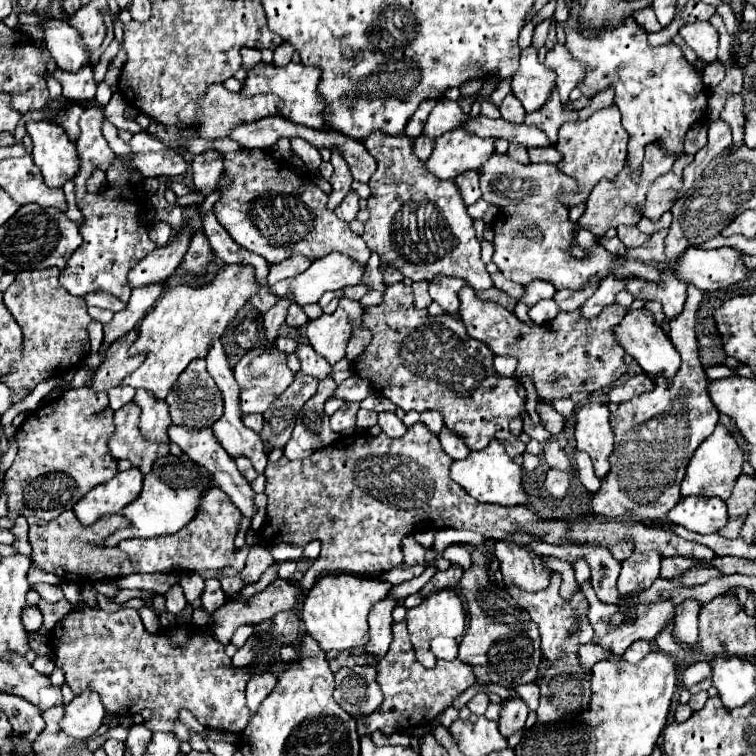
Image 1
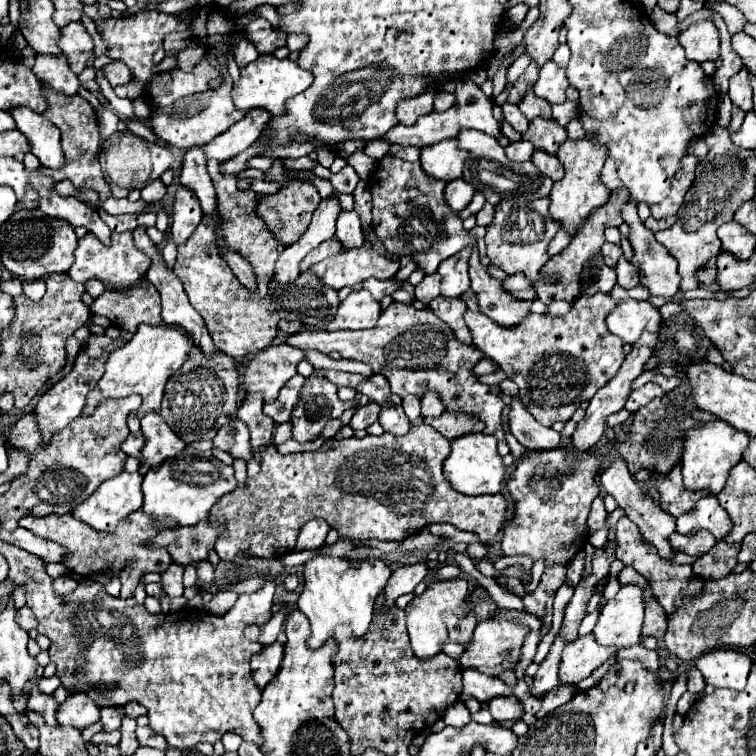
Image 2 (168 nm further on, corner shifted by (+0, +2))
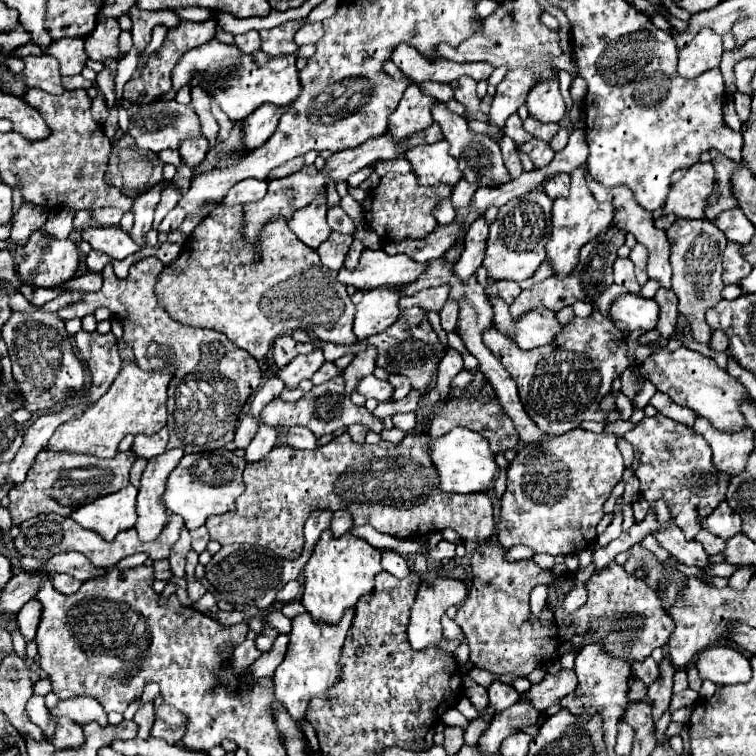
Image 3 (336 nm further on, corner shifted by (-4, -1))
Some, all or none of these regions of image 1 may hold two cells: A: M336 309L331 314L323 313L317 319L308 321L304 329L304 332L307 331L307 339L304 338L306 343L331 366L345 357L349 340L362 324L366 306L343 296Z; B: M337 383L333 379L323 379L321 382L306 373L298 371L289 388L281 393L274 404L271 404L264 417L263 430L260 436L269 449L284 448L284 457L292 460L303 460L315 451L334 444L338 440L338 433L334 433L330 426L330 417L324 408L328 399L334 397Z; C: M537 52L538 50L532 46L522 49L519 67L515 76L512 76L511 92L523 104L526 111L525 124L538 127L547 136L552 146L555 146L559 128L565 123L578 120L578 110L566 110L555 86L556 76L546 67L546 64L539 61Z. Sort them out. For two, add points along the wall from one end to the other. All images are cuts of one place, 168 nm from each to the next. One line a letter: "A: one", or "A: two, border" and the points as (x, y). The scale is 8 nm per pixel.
A: one
B: two, border (320, 382), (317, 385), (316, 391), (300, 408), (290, 437), (284, 447)
C: two, border (555, 88), (550, 92), (546, 102), (540, 108), (526, 114)

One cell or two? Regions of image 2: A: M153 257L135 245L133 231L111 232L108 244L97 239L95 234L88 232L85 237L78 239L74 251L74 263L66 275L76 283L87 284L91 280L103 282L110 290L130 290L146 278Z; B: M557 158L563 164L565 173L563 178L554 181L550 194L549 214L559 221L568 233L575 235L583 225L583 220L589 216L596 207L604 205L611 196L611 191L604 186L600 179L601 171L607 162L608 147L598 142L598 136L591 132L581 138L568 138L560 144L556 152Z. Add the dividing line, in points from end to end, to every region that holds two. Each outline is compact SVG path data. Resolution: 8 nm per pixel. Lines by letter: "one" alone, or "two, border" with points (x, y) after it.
A: one
B: one

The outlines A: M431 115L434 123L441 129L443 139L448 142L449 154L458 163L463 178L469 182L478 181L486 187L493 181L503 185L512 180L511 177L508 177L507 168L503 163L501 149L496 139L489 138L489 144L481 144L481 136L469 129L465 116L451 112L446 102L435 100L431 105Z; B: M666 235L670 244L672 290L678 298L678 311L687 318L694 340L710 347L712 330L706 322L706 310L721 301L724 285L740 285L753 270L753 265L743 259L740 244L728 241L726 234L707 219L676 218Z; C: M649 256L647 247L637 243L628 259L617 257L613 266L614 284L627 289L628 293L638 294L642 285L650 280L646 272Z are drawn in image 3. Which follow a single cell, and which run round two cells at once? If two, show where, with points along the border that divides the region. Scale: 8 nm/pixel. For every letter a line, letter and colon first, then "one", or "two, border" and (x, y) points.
A: one
B: two, border (728, 241), (721, 256), (721, 278), (724, 284)
C: two, border (628, 258), (633, 265), (636, 279), (642, 284)

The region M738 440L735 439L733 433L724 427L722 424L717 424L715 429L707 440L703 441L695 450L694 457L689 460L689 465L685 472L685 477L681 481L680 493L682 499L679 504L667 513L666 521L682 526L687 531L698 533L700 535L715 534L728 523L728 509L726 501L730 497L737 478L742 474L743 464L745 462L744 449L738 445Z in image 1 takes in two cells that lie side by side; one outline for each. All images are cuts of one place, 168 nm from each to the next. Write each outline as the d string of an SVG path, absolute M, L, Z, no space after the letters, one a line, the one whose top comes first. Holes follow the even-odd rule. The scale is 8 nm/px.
M717 424L707 440L703 441L695 450L694 457L689 460L685 477L681 481L680 493L682 497L718 497L724 502L730 497L737 478L742 474L745 462L744 449L738 445L733 433L722 424Z
M682 497L666 521L700 535L715 534L727 525L728 509L718 497Z

